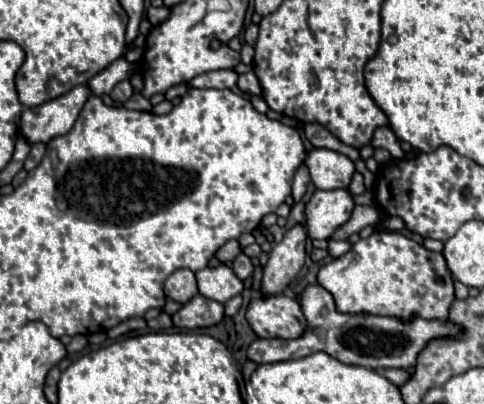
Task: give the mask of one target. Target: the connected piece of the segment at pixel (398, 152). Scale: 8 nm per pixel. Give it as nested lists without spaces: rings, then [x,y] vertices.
[[[378,127],[372,135],[370,145],[373,148],[388,149],[392,153],[392,157],[396,157],[396,159],[400,159],[404,155],[404,151],[402,151],[402,147],[400,147],[400,143],[390,127]]]

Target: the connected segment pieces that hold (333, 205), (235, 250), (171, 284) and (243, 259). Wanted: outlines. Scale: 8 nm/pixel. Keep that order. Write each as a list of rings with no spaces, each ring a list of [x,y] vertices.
[[[346,189],[314,191],[304,209],[310,239],[330,239],[342,227],[354,209],[354,201]]]
[[[228,241],[226,245],[222,245],[218,251],[216,251],[216,259],[220,261],[220,263],[230,263],[236,255],[240,253],[240,245],[238,245],[238,241]]]
[[[178,269],[178,271],[174,271],[166,279],[166,283],[164,283],[164,293],[166,293],[168,299],[178,301],[178,303],[190,301],[198,293],[194,273],[190,269]]]
[[[240,253],[236,259],[234,259],[234,263],[232,263],[232,269],[234,269],[234,273],[244,281],[244,279],[248,279],[248,277],[252,277],[252,271],[254,271],[254,265],[252,265],[252,261],[250,261],[250,257],[246,257],[244,253]]]

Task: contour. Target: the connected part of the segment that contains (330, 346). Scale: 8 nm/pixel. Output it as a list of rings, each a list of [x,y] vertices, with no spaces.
[[[320,285],[306,287],[300,299],[300,305],[308,319],[306,333],[298,339],[256,339],[248,347],[248,359],[262,365],[262,363],[300,359],[300,357],[306,357],[318,351],[326,351],[330,357],[342,363],[350,363],[350,365],[362,365],[370,369],[386,369],[386,367],[408,369],[408,367],[414,367],[416,355],[424,349],[424,345],[432,337],[460,335],[460,327],[448,321],[434,323],[434,321],[414,319],[412,323],[402,323],[394,317],[378,317],[378,315],[364,315],[364,313],[358,313],[358,315],[338,313],[332,295]]]

